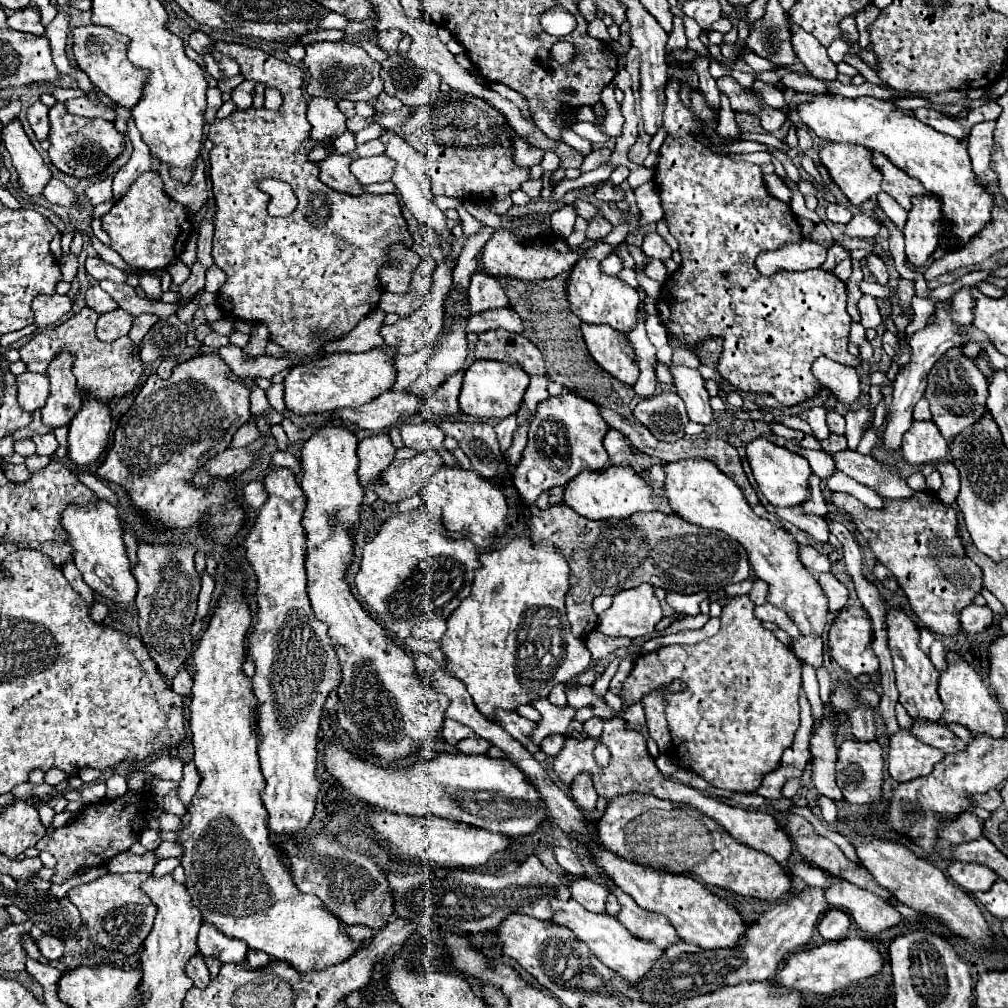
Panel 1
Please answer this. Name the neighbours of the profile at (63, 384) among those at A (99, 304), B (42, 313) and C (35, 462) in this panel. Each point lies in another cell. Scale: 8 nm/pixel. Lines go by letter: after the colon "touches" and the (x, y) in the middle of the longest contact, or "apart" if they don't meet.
A: apart
B: apart
C: apart

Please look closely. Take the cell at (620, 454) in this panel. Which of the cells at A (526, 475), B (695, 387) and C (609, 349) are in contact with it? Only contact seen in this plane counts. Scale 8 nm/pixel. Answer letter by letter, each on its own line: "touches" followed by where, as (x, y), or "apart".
A: touches (605, 449)
B: apart
C: apart

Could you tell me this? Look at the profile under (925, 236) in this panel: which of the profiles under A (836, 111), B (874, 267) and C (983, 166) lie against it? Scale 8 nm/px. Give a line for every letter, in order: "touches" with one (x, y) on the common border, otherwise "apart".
A: touches (940, 201)
B: apart
C: apart

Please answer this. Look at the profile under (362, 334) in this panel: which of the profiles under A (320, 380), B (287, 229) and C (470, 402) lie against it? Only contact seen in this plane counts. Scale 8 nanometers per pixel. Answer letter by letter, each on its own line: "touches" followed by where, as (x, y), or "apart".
A: touches (356, 352)
B: touches (350, 330)
C: apart

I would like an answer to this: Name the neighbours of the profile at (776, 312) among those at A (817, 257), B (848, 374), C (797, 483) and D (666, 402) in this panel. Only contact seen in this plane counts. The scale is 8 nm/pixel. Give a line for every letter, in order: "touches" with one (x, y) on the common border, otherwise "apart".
A: touches (782, 270)
B: touches (831, 360)
C: apart
D: apart

